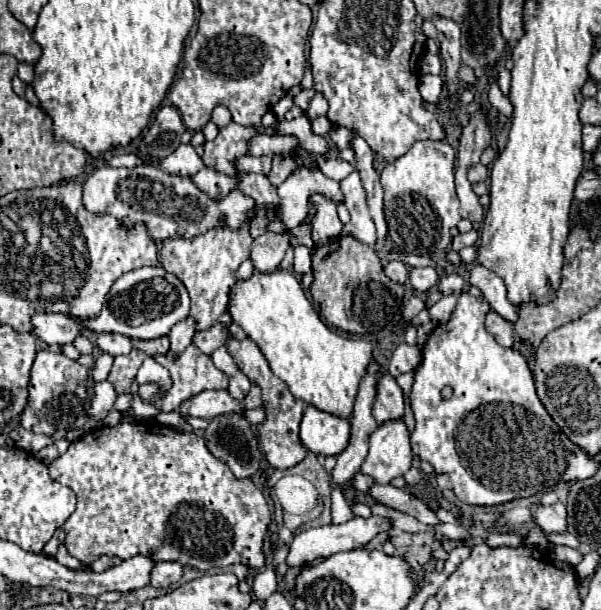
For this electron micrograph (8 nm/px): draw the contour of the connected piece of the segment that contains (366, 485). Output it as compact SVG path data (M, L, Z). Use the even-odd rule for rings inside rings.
M357 473L352 479L352 487L363 494L368 494L370 486L373 484L372 478L362 473Z

